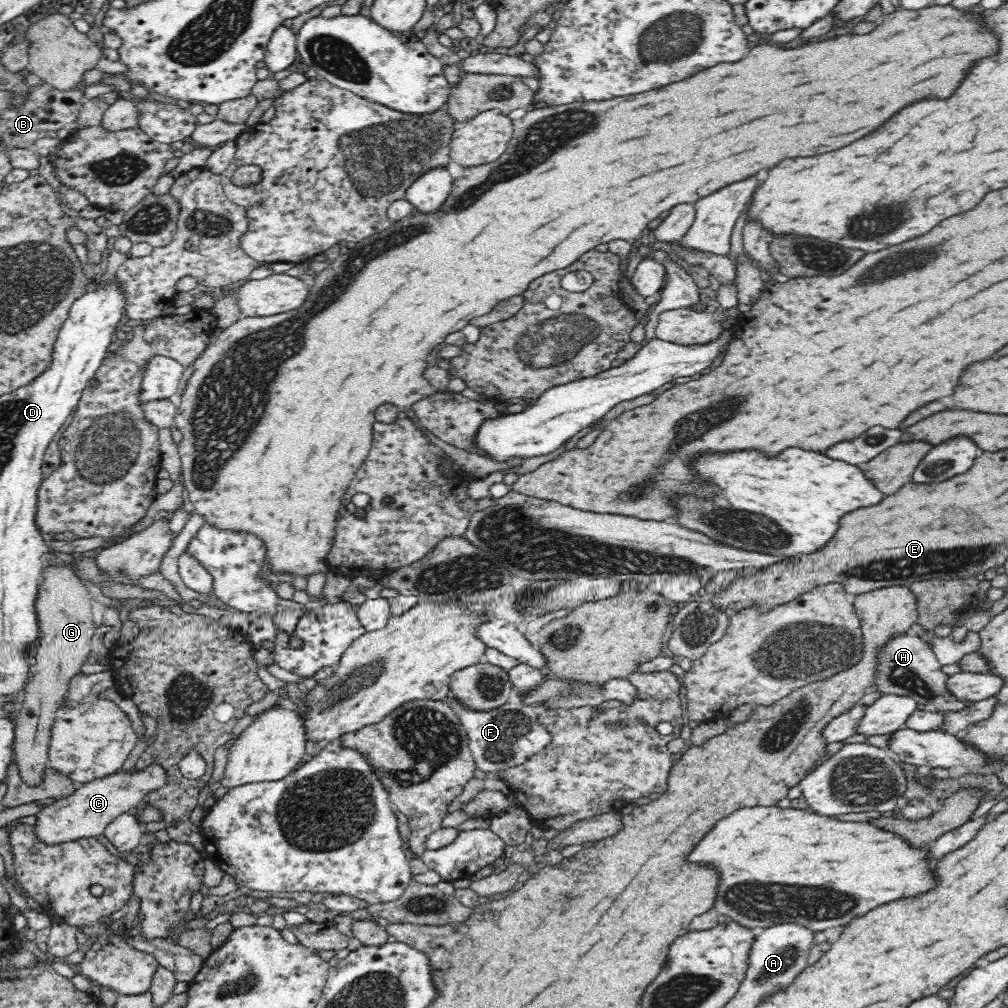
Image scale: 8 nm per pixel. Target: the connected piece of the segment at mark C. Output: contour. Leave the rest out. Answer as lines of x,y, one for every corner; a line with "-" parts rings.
148,764
142,770
121,769
106,774
102,778
94,778
90,782
80,786
74,791
74,794
63,799
58,799
53,804
48,805
37,814
36,836
48,845
68,843
74,840
97,837
105,832
105,829
124,812
131,812
145,800
145,796
152,791
162,788
167,783
166,769
161,764

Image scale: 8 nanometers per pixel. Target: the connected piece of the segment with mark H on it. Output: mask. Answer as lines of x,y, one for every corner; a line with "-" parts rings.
908,632
894,634
882,648
878,648
876,660
876,676
870,690
884,695
912,697
920,704
934,704
941,712
946,710
962,710
970,706
970,702
956,701
954,695
946,691
946,680
949,676
940,671
940,663
933,647
922,638

